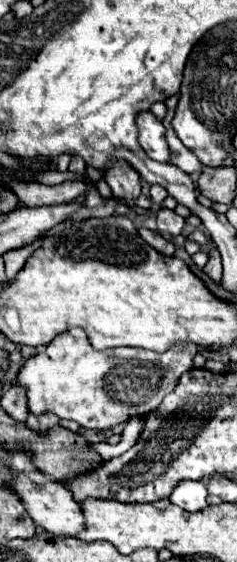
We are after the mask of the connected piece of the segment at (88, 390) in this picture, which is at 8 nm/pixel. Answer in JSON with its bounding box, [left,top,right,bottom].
[18,328,198,430]

